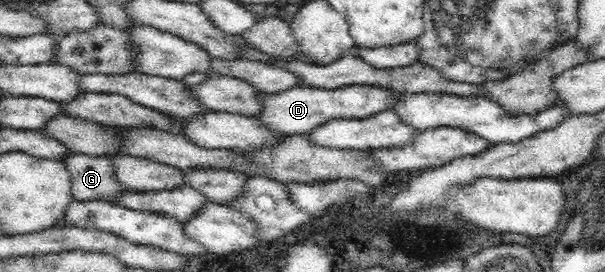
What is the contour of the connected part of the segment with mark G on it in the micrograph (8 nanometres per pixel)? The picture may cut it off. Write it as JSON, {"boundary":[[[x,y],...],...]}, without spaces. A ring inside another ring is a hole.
{"boundary":[[[73,152],[55,160],[61,161],[61,164],[67,168],[71,180],[71,195],[76,200],[112,202],[119,193],[127,190],[117,182],[113,164],[105,157]]]}

